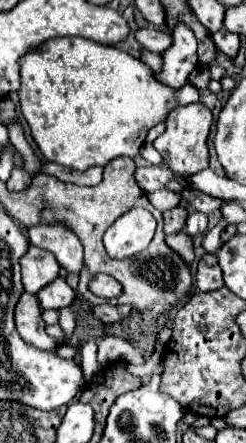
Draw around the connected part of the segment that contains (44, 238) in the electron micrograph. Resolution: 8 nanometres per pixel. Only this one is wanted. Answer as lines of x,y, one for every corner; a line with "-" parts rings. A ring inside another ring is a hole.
36,224
28,228
28,238
34,246
44,248
56,256
60,266
68,272
82,272
82,244
64,224

